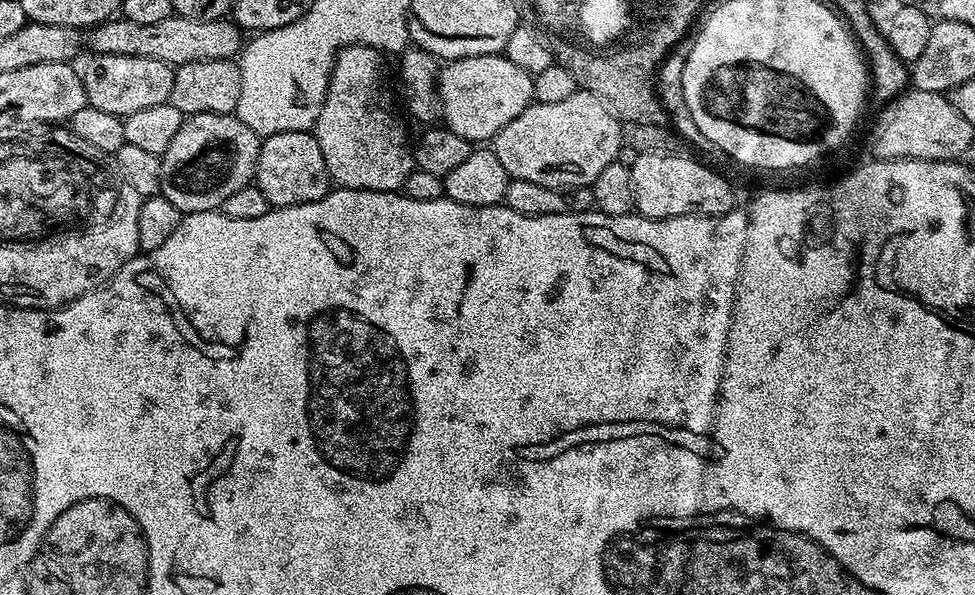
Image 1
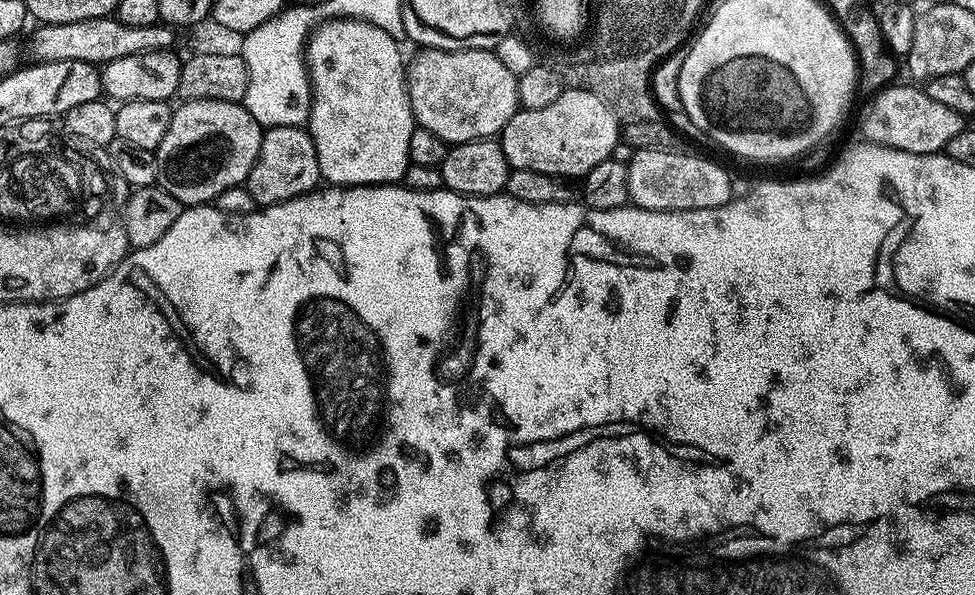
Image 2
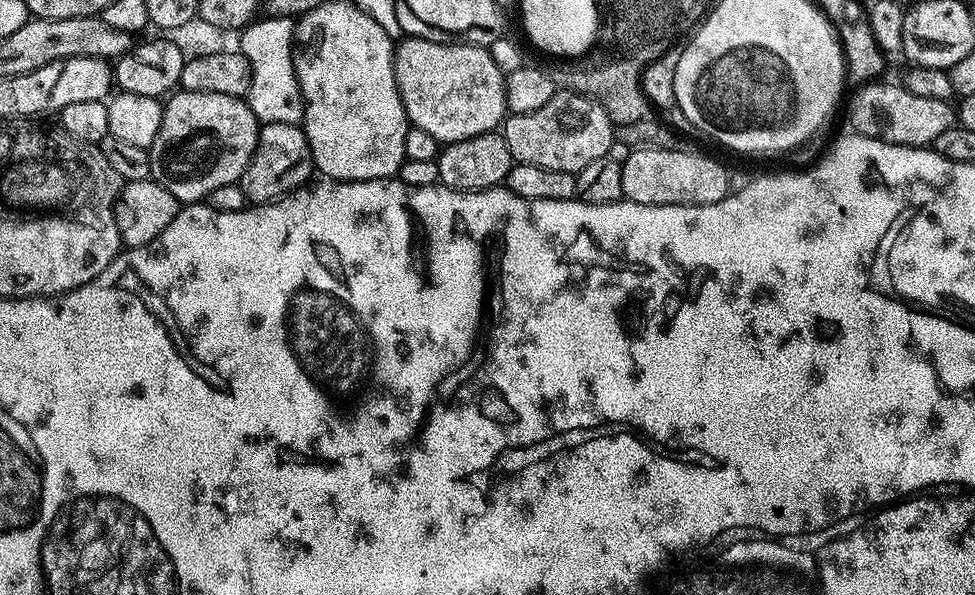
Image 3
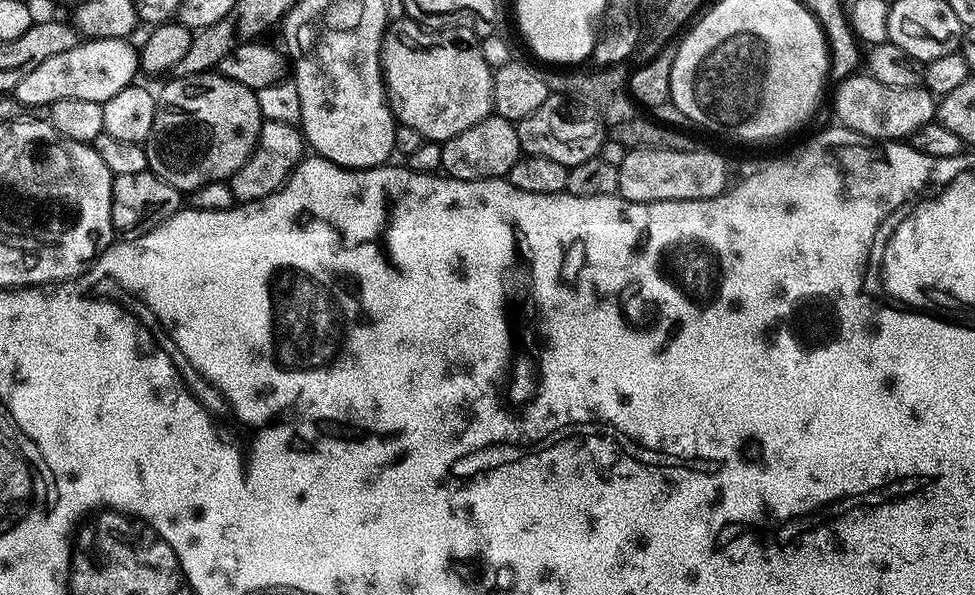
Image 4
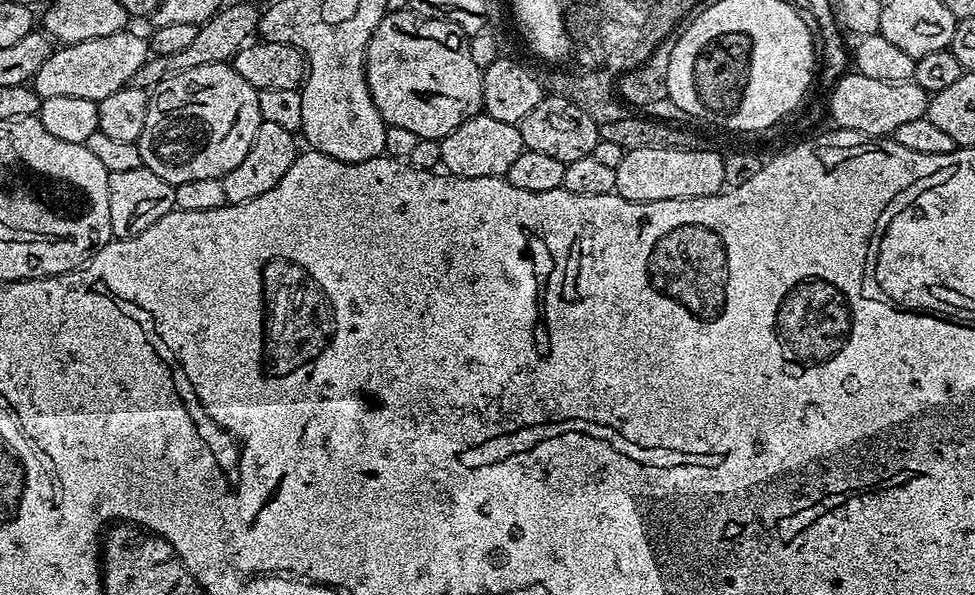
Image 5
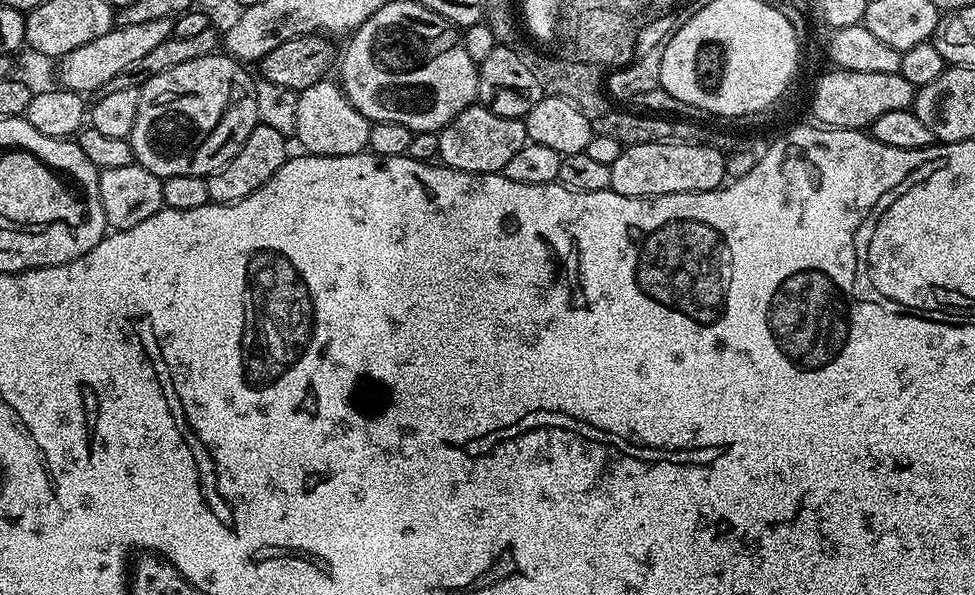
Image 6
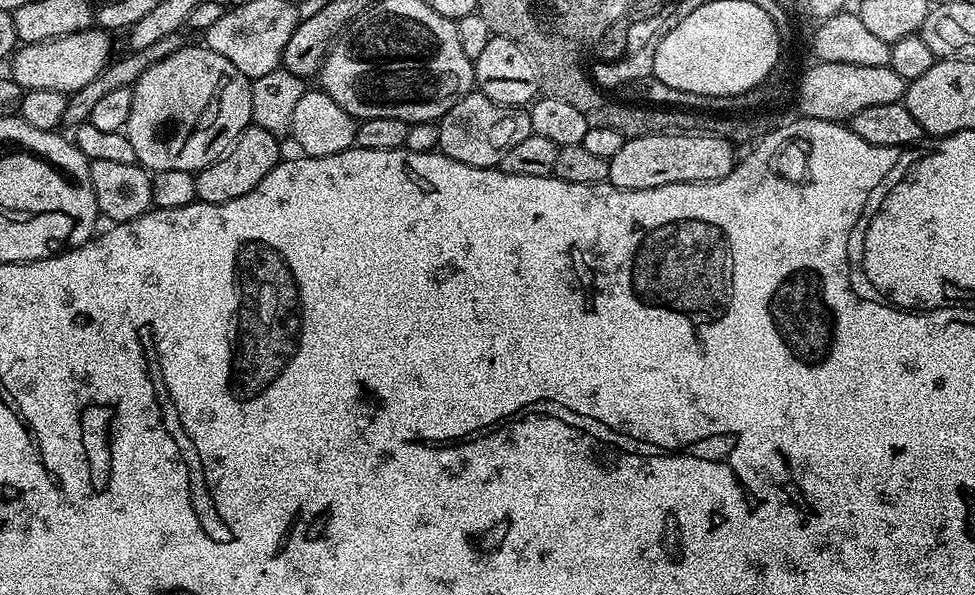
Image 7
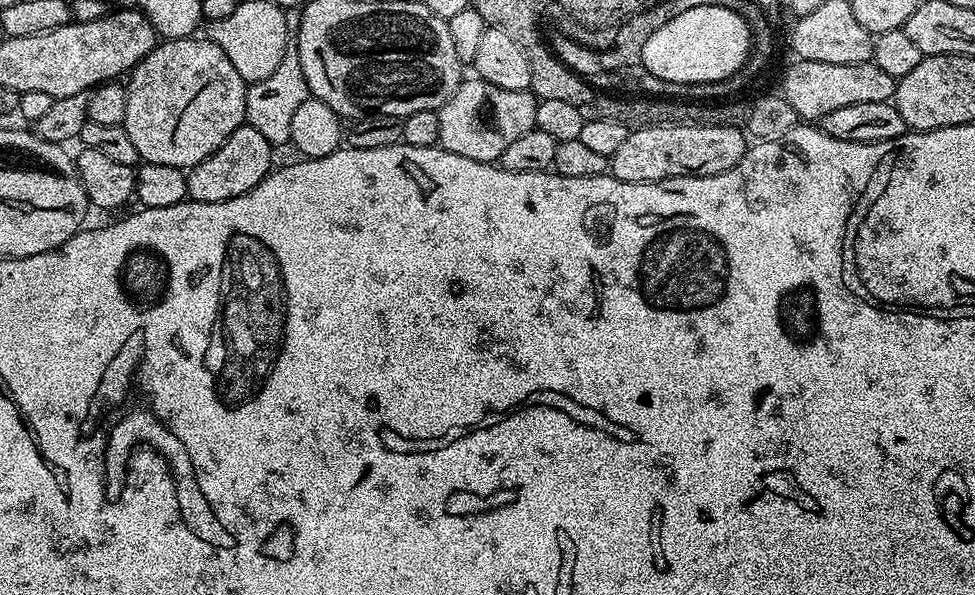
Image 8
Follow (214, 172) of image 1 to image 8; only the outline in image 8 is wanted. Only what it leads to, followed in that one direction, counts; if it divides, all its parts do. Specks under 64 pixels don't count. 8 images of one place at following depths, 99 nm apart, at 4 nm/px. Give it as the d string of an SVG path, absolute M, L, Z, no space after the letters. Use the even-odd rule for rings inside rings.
M196 39L157 43L127 77L126 118L122 126L126 134L130 134L130 142L134 142L141 161L187 170L210 158L210 154L214 154L214 150L218 150L218 146L222 146L222 142L226 142L226 138L230 138L230 134L234 134L234 130L245 123L248 84L213 40Z

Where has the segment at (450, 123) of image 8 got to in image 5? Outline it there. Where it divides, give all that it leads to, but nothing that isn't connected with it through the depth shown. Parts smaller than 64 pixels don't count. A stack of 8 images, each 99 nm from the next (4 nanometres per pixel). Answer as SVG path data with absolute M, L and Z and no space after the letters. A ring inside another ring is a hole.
M486 115L471 116L458 130L440 141L443 171L450 176L462 178L490 178L491 176L507 177L510 166L518 154L526 151L522 142L519 127L510 122L498 122L498 118Z

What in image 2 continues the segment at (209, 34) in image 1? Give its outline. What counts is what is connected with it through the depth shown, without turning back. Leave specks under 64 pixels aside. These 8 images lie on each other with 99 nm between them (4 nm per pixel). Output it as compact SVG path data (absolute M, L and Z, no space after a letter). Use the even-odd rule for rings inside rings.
M112 16L86 18L82 22L40 24L36 32L36 52L41 61L73 60L103 66L118 58L143 52L166 52L173 47L177 33L161 22L154 26L126 26Z

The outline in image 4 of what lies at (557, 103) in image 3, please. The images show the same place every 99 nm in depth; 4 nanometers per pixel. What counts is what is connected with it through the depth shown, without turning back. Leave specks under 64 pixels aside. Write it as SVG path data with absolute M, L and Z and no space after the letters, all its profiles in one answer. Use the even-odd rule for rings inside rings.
M550 94L534 114L522 118L516 124L521 153L525 156L550 158L573 168L578 162L586 162L600 155L606 139L606 128L591 108L576 103L563 94Z

